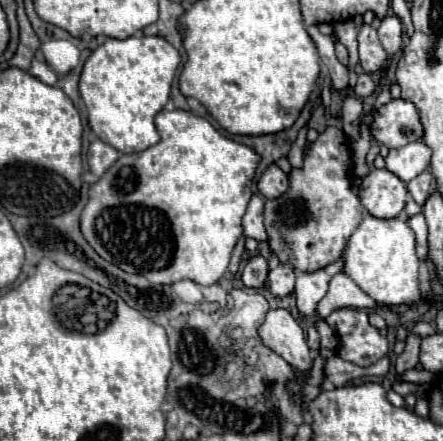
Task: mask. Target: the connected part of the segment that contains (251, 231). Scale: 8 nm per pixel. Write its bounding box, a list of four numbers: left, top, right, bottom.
[242,196,268,242]

